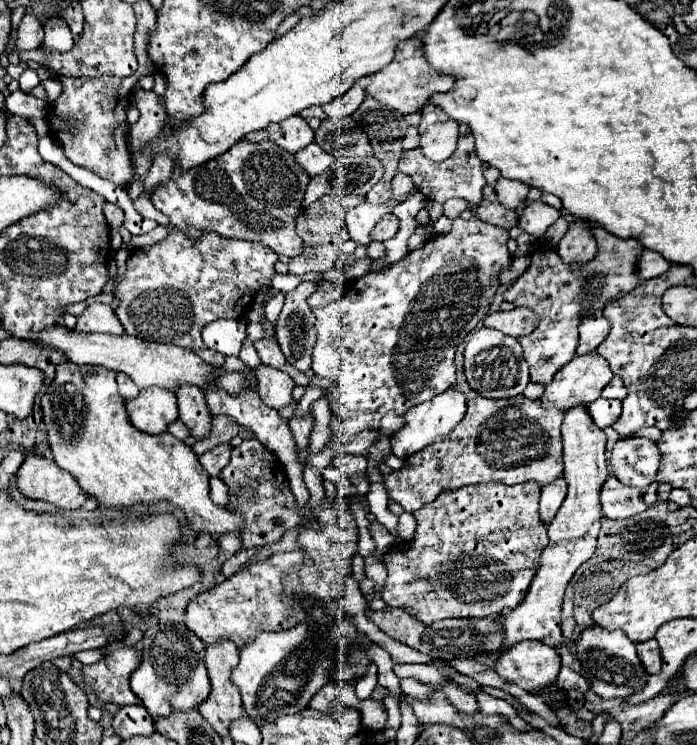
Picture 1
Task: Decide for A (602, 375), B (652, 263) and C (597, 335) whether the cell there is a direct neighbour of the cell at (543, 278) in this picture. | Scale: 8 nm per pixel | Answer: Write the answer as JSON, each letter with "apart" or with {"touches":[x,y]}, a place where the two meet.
{"A":{"touches":[558,370]},"B":{"touches":[636,267]},"C":{"touches":[578,327]}}

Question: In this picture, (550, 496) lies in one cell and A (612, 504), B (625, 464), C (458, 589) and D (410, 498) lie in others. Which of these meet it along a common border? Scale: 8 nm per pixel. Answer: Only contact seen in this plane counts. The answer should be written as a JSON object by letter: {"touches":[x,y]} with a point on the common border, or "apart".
{"A":"apart","B":"apart","C":{"touches":[543,522]},"D":{"touches":[552,480]}}

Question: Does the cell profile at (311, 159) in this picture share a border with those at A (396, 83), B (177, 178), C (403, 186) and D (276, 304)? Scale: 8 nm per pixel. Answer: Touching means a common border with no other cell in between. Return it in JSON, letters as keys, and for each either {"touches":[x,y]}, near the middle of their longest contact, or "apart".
{"A":"apart","B":{"touches":[301,166]},"C":"apart","D":"apart"}

